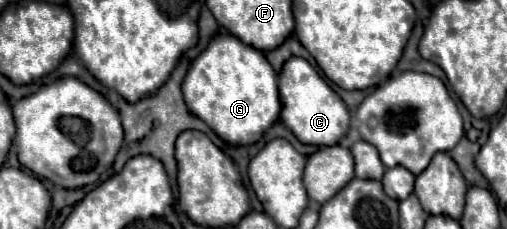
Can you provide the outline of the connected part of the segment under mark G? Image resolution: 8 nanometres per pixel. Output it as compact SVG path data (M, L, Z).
M231 34L215 36L205 52L193 60L183 80L183 98L191 114L201 118L221 140L235 146L259 142L281 112L277 74L265 54Z

